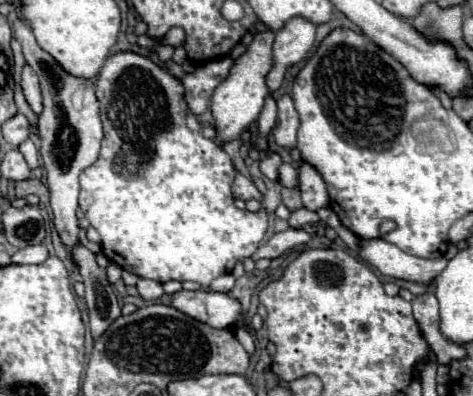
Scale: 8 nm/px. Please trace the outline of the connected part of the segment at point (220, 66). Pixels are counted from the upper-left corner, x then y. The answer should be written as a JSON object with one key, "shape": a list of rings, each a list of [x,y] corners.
{"shape":[[[219,57],[205,65],[199,65],[193,73],[179,79],[185,87],[185,103],[193,115],[201,115],[209,109],[209,101],[215,87],[229,75],[231,67],[231,57]]]}

